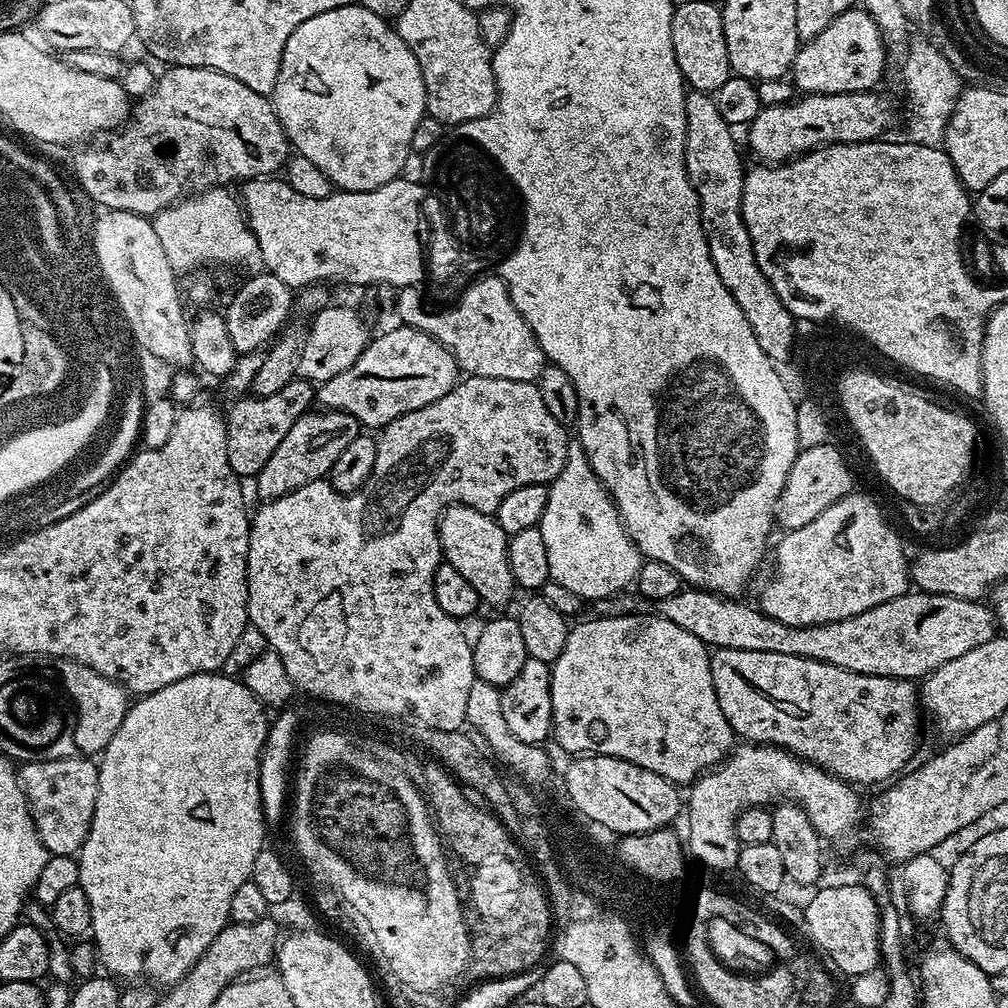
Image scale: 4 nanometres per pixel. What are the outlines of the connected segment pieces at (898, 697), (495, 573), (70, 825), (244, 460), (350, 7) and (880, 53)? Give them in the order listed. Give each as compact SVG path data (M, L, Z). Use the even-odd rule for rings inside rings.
M716 648L711 657L718 706L722 706L726 722L730 722L733 733L741 741L785 748L792 755L817 764L853 786L883 785L899 777L905 771L904 763L916 752L916 743L920 740L922 700L917 685L911 680L867 676L794 654Z
M452 504L440 515L440 550L443 559L466 577L466 582L478 590L481 601L504 604L517 591L508 561L508 541L502 526L489 513L479 512L465 504Z
M84 754L57 760L33 760L21 763L18 775L24 797L28 799L28 807L32 809L32 821L48 853L54 856L76 856L88 837L98 798L100 769L97 761Z
M297 378L269 396L248 394L237 400L240 401L226 412L230 466L241 478L255 478L281 445L282 438L290 428L313 407L314 388L309 381Z
M349 2L341 8L326 10L326 14L306 18L306 22L302 22L302 26L298 26L298 30L294 30L294 34L290 34L270 99L272 107L276 110L276 116L280 120L280 125L283 126L284 133L288 135L289 145L299 155L310 158L310 162L314 162L314 166L318 166L318 170L322 170L322 174L331 178L337 189L346 192L369 192L386 182L397 179L403 173L400 171L403 170L404 163L407 162L408 156L410 157L412 152L414 130L418 127L420 119L426 114L426 86L422 78L422 70L418 66L418 58L414 58L410 46L406 46L406 42L402 42L395 27L385 17L374 14L360 2Z
M853 6L838 14L822 34L813 40L805 40L796 49L796 61L790 69L791 79L796 79L796 84L804 94L825 96L826 94L846 94L847 92L866 92L877 87L876 83L884 76L884 52L886 45L880 37L878 26L874 18L870 18L868 11L862 6Z

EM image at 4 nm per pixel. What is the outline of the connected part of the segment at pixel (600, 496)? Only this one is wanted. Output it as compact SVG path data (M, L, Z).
M579 442L569 443L566 466L562 466L549 487L546 510L538 527L542 542L546 542L551 583L566 586L581 601L614 597L635 581L642 563L640 552L628 537L616 503L594 474Z

